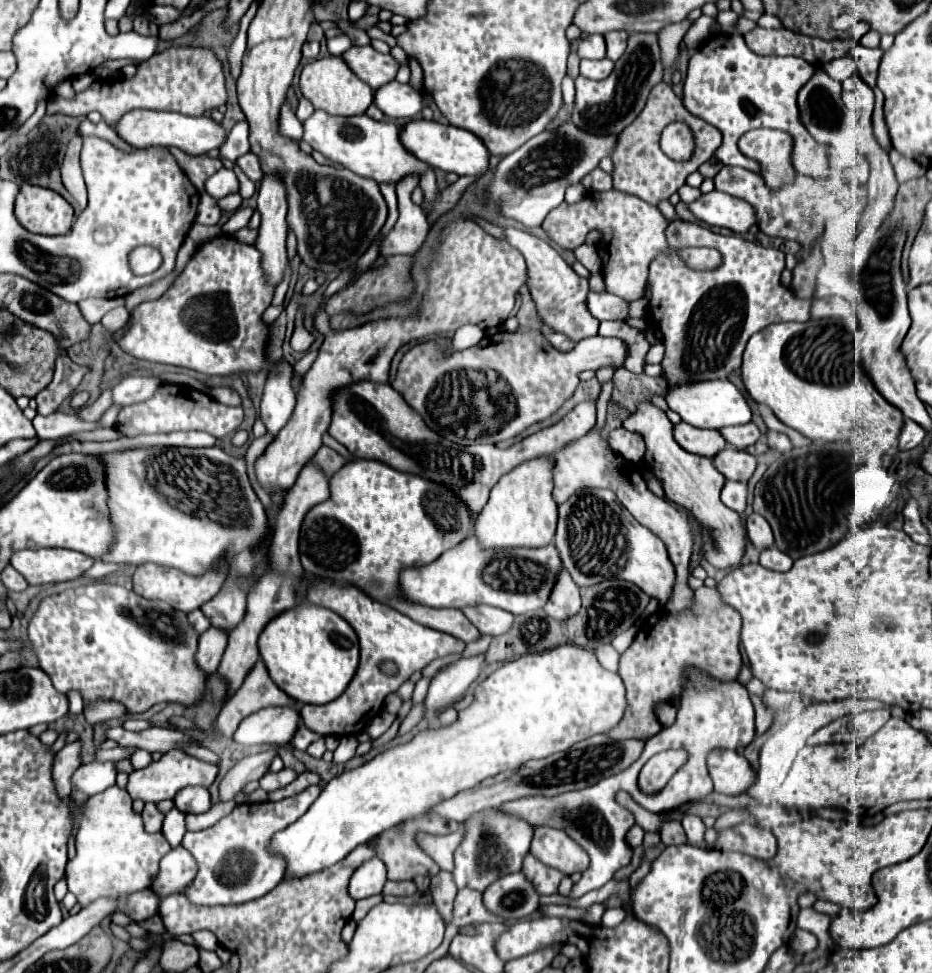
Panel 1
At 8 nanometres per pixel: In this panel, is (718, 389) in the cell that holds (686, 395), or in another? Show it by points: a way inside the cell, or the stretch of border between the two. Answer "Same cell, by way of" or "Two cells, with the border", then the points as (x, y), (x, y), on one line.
Same cell, by way of (702, 391)

